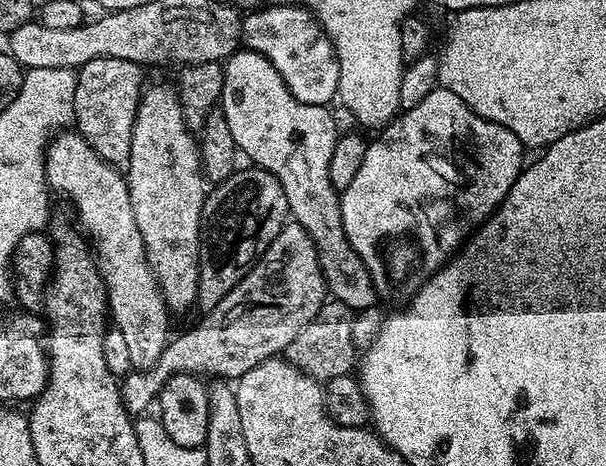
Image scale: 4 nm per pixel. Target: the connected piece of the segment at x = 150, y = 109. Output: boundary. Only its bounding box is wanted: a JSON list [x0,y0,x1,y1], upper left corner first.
[125,86,205,312]

